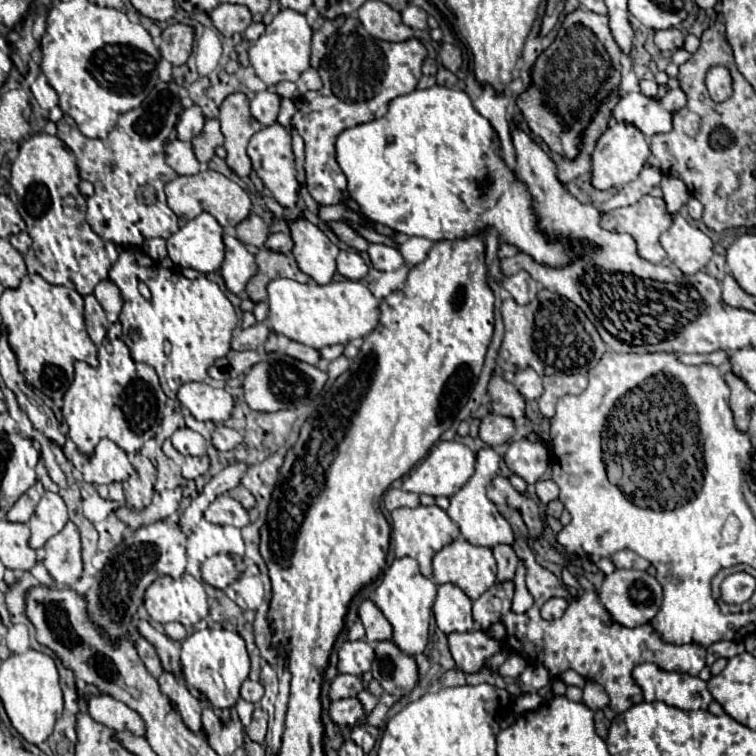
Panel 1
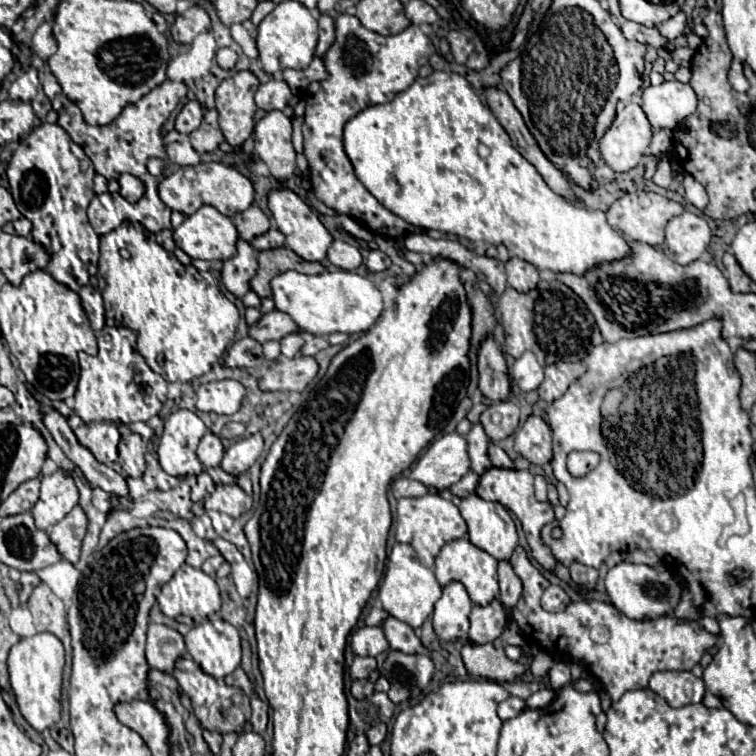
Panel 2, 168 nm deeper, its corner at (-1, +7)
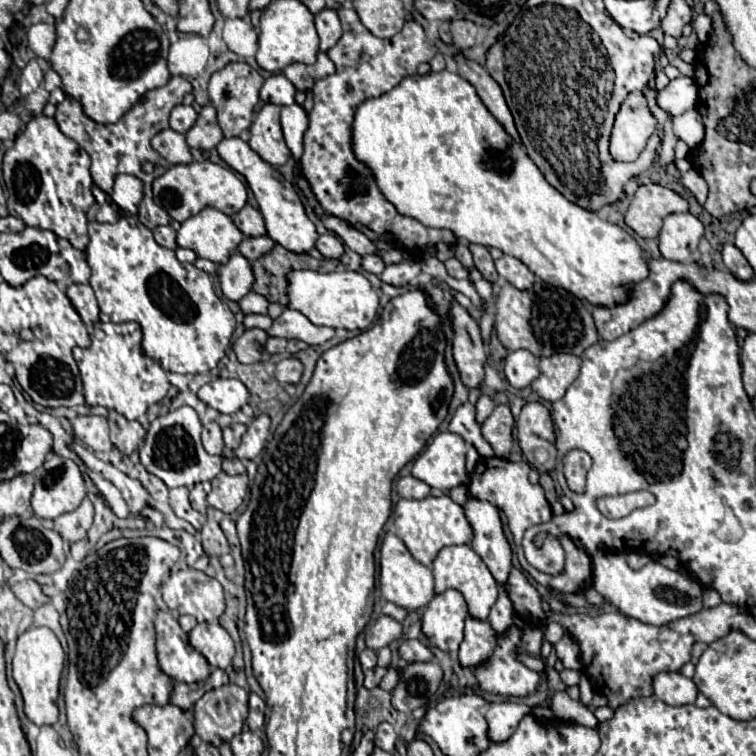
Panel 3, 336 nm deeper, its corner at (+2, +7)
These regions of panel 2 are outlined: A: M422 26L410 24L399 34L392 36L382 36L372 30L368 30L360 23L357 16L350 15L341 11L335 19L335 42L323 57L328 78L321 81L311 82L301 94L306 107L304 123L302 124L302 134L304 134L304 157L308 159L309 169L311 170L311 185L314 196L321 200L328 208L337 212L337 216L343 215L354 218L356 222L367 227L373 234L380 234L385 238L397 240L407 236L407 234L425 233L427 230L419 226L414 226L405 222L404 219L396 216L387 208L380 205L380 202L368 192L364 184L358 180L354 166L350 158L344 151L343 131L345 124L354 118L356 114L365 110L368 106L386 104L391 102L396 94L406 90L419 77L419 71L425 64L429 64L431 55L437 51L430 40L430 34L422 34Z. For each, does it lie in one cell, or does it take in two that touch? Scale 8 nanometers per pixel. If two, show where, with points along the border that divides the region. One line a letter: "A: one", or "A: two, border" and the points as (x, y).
A: one

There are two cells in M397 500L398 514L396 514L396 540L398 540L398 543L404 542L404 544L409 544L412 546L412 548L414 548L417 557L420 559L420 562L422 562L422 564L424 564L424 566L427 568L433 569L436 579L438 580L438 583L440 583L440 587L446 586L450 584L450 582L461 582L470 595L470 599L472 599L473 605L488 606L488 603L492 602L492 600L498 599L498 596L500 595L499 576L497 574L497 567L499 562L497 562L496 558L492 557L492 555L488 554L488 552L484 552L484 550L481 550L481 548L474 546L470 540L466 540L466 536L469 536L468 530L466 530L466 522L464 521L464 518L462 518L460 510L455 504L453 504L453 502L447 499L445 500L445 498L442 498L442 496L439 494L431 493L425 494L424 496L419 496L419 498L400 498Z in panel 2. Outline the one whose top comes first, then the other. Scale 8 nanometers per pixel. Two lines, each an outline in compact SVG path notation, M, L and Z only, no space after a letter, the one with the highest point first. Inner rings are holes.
M425 494L419 498L400 498L398 514L396 514L396 540L409 544L416 551L420 562L427 568L435 568L435 559L440 549L460 538L469 536L466 522L458 507L450 500L445 500L439 494Z
M460 538L448 542L440 549L435 559L433 572L435 572L440 587L446 586L450 582L461 582L470 595L473 605L488 606L488 603L498 599L500 595L499 576L497 574L498 563L496 558L474 546L470 540Z

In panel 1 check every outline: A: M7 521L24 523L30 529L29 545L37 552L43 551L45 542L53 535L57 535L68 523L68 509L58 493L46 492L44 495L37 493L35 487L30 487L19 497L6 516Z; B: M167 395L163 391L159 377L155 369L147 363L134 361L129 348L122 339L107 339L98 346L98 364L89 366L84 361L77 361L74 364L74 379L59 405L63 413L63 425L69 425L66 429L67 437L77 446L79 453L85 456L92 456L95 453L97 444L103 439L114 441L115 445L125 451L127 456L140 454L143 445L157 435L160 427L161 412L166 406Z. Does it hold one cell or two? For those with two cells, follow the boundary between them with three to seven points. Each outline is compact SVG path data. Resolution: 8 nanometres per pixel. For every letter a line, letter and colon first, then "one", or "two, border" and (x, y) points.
A: two, border (41, 496), (34, 510), (26, 523)
B: one

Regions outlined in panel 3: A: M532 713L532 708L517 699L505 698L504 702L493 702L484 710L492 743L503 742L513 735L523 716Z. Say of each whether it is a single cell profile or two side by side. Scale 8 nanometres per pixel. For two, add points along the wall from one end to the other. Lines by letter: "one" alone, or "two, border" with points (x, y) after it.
A: one

